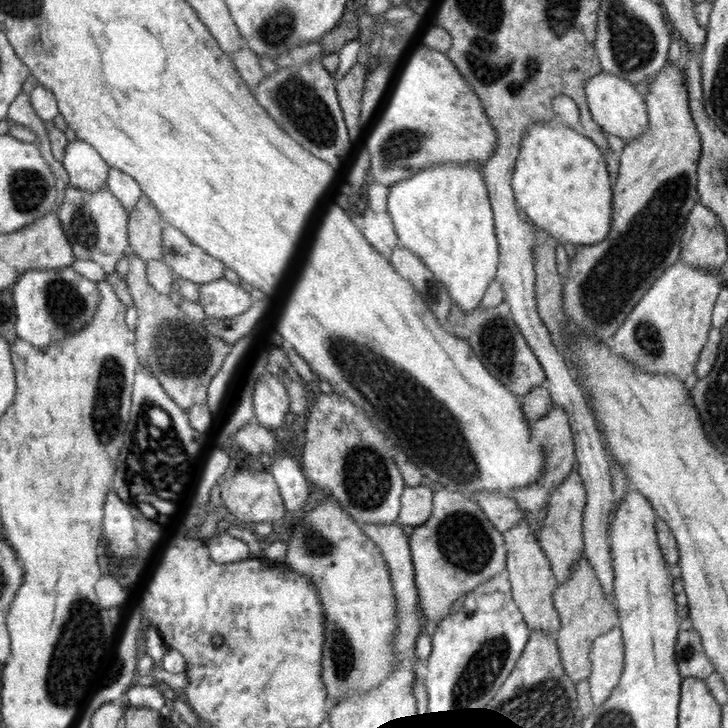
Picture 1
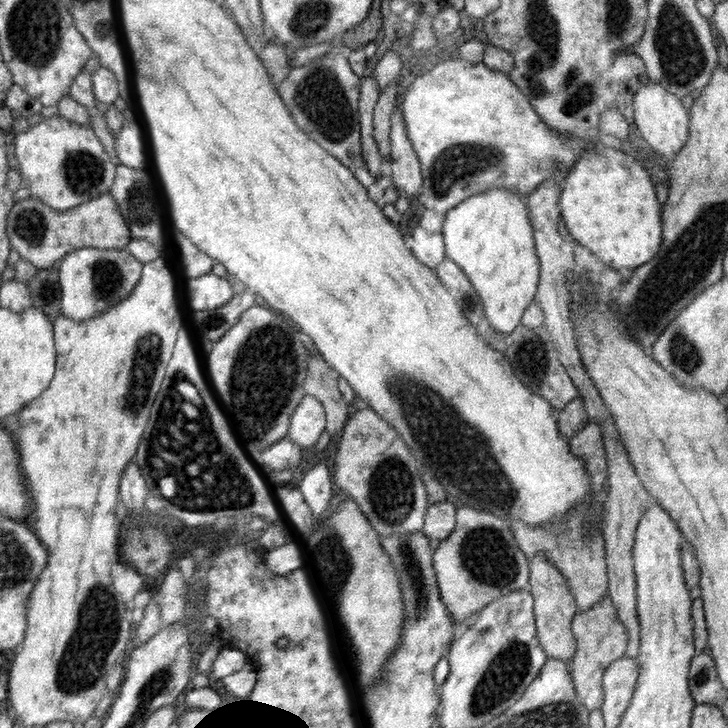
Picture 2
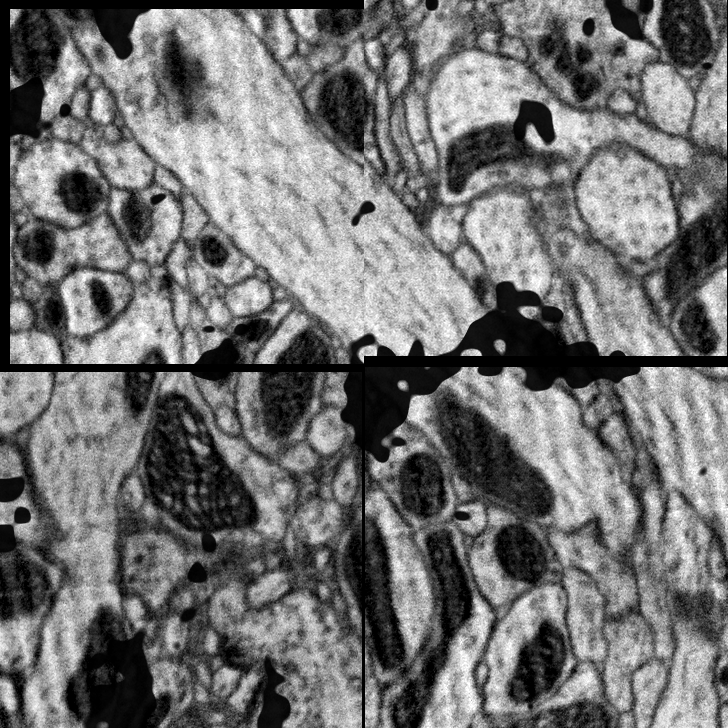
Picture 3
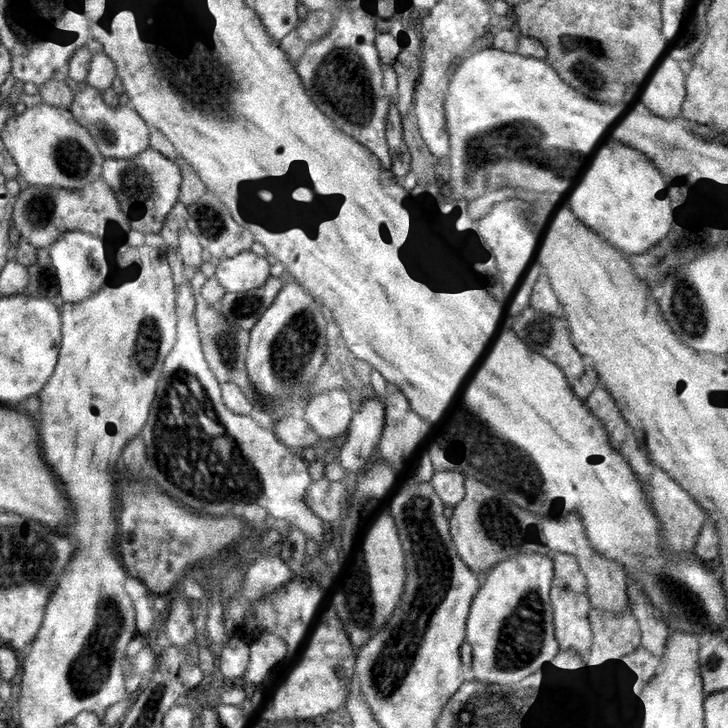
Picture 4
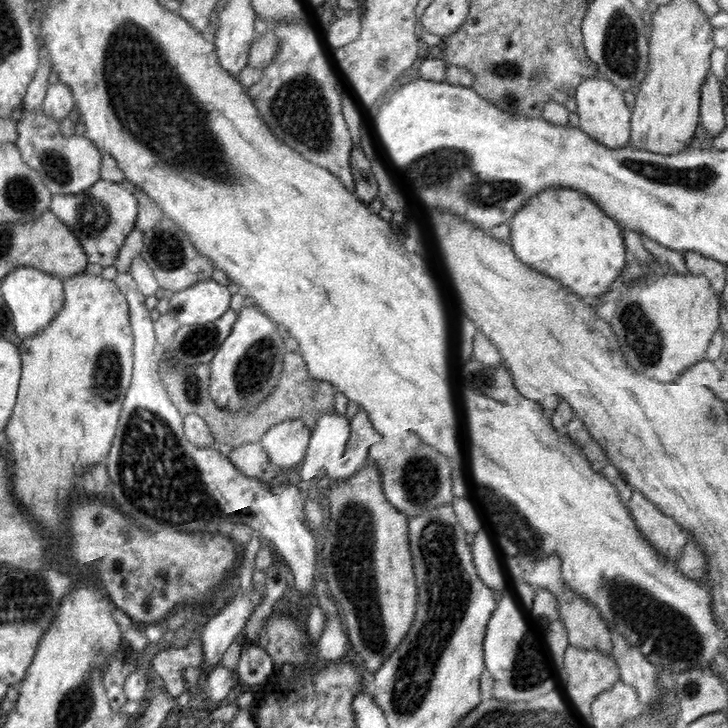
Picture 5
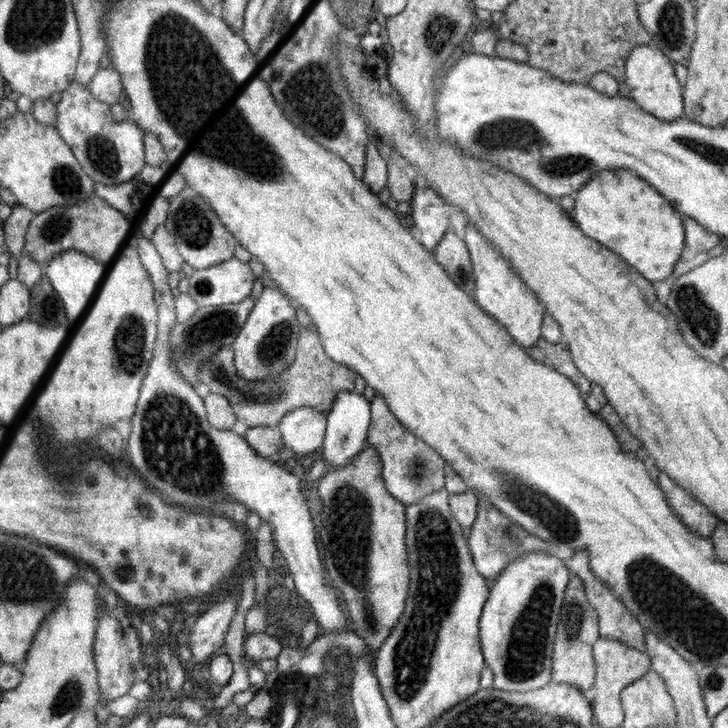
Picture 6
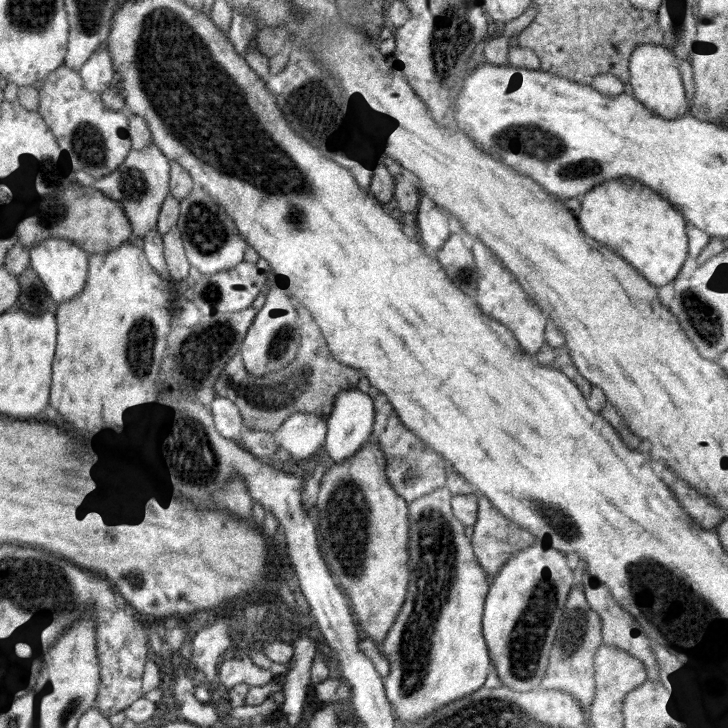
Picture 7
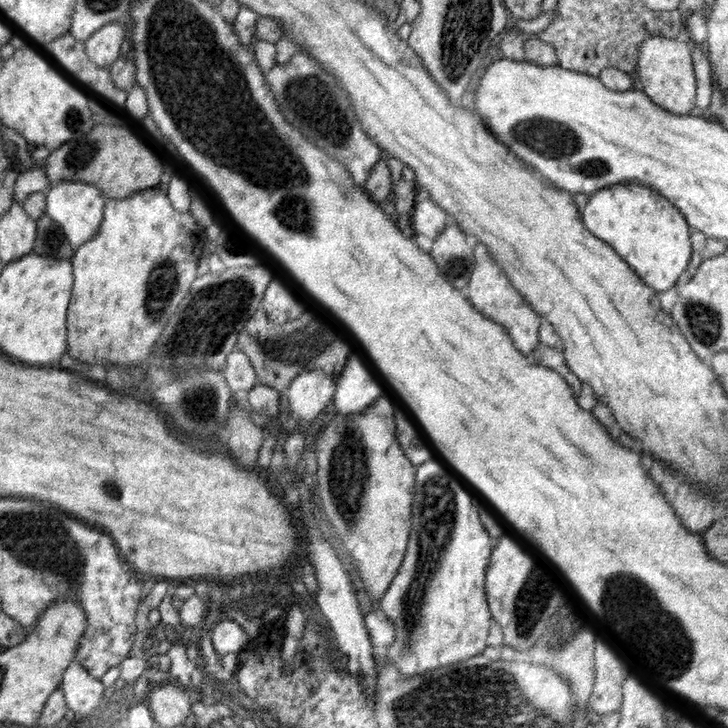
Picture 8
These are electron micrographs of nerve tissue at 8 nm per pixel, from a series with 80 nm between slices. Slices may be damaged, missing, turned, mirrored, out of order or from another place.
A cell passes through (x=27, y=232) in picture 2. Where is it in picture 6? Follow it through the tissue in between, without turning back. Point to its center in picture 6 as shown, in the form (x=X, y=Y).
(x=95, y=229)

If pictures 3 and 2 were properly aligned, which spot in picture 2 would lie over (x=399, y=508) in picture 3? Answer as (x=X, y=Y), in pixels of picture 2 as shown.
(x=365, y=509)

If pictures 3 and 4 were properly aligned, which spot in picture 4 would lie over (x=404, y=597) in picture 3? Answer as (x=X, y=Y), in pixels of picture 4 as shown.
(x=382, y=568)

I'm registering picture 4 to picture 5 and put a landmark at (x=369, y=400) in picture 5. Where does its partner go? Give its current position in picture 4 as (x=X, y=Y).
(x=404, y=381)

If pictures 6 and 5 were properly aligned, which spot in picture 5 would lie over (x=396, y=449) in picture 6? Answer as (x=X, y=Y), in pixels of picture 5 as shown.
(x=400, y=455)

